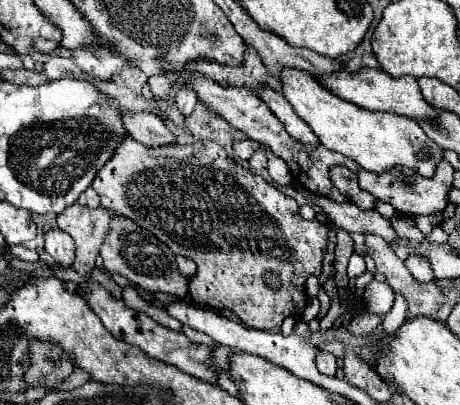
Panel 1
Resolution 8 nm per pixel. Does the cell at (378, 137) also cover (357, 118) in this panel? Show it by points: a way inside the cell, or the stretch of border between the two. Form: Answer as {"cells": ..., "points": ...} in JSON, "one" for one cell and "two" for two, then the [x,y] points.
{"cells":"one","points":[[370,127]]}

